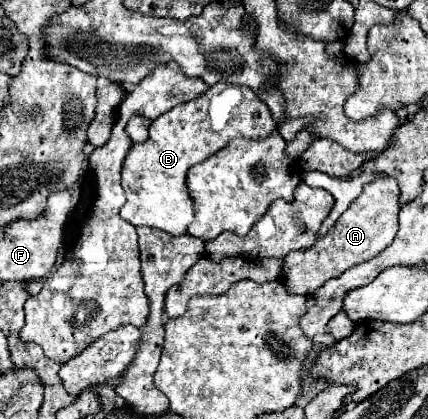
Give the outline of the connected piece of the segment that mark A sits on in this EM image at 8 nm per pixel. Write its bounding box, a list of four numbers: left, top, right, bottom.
[281,178,399,296]

